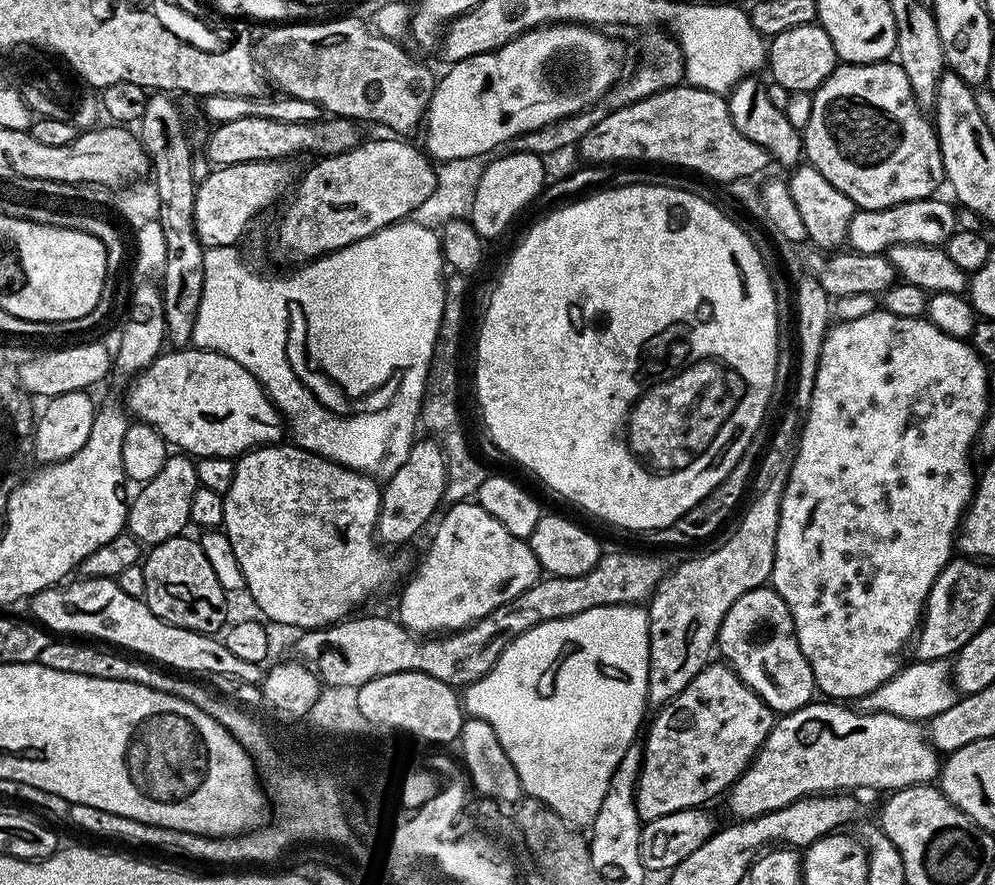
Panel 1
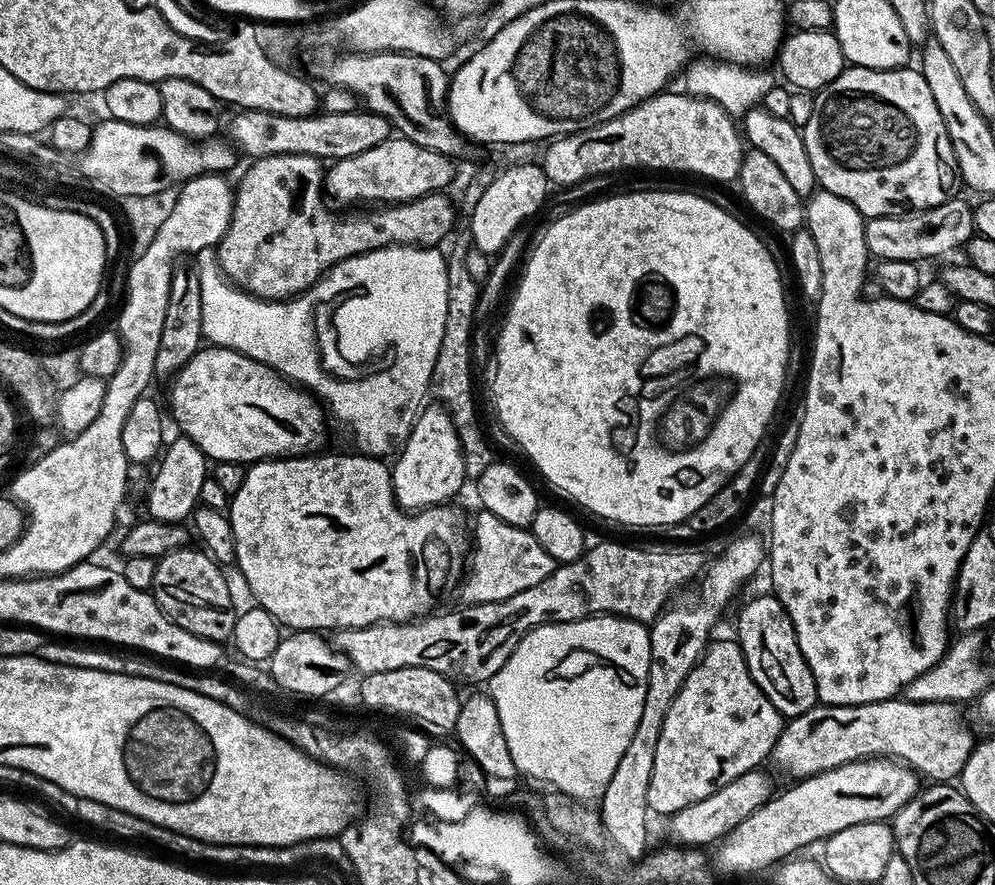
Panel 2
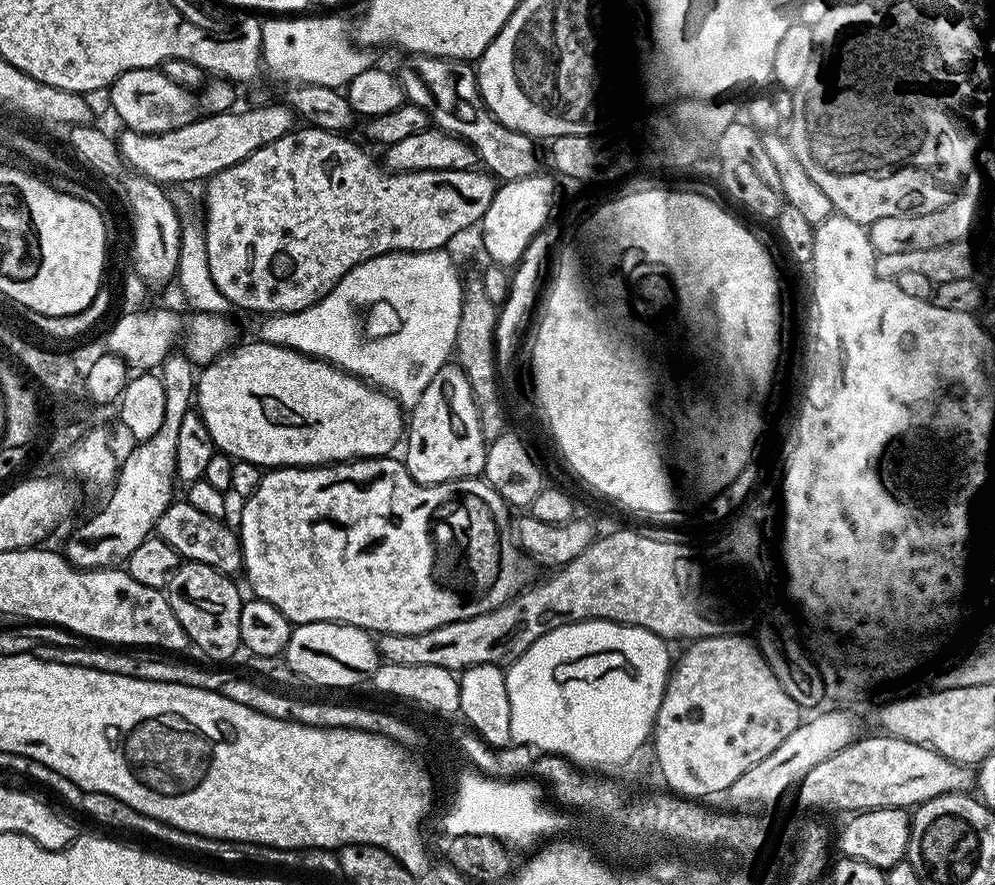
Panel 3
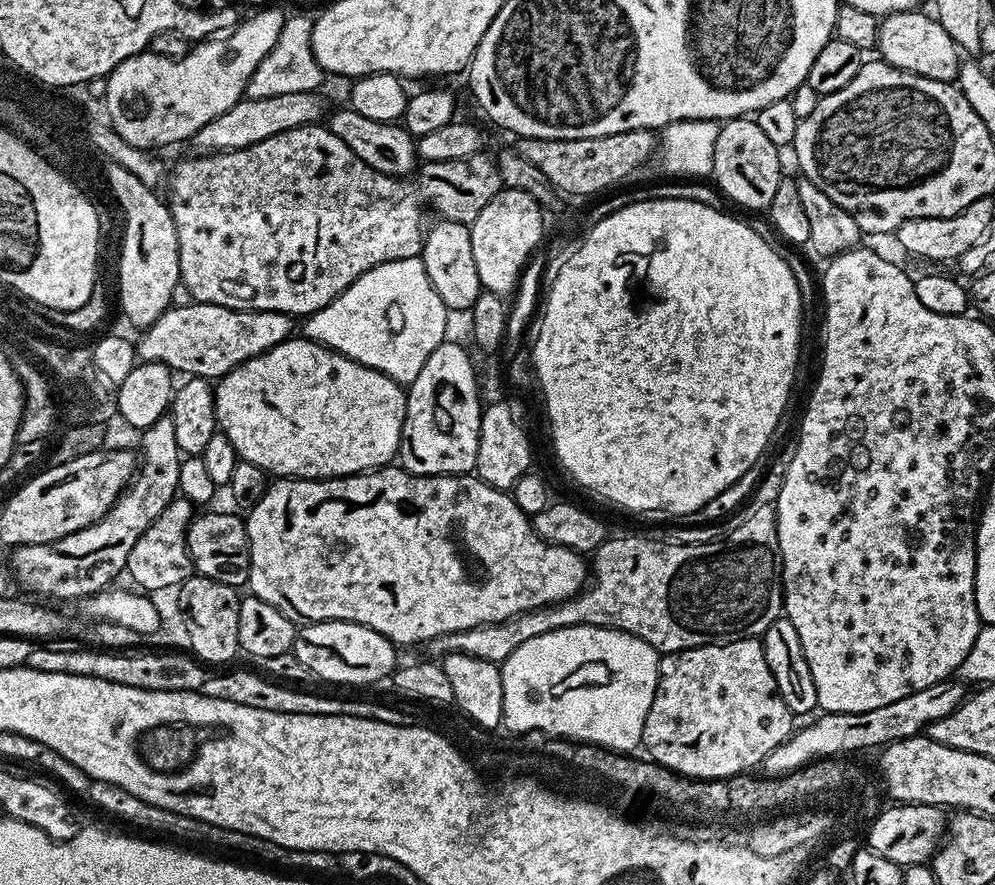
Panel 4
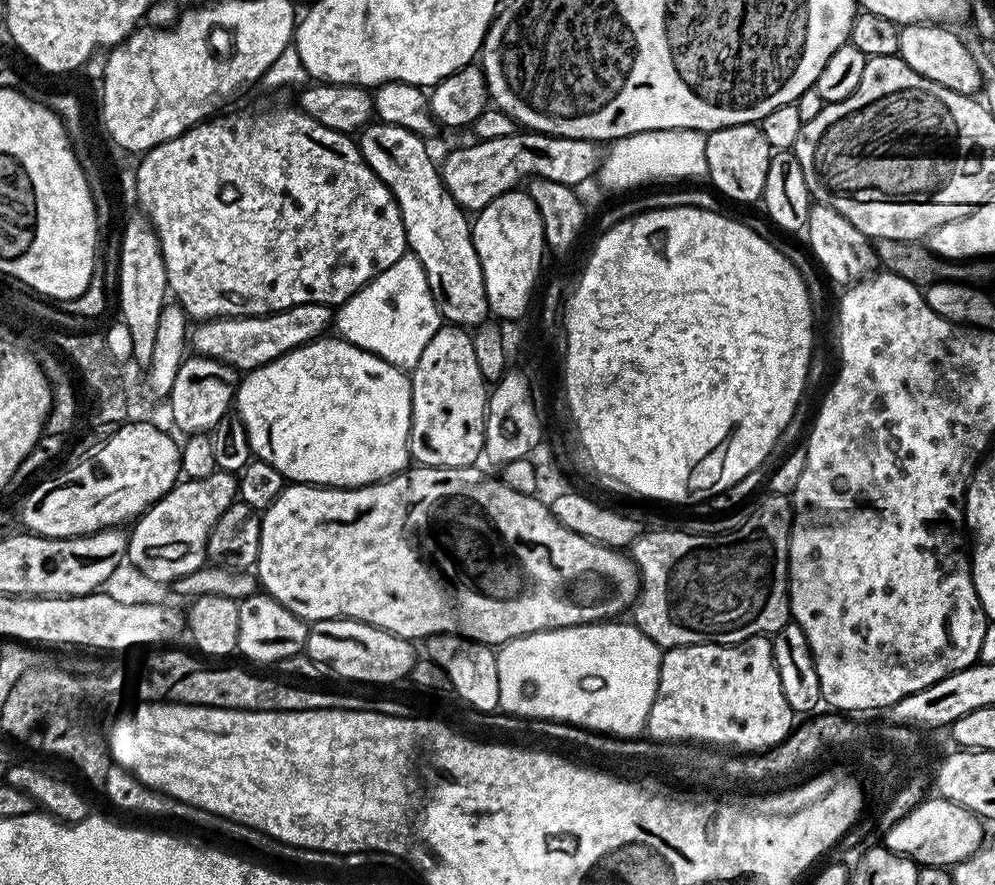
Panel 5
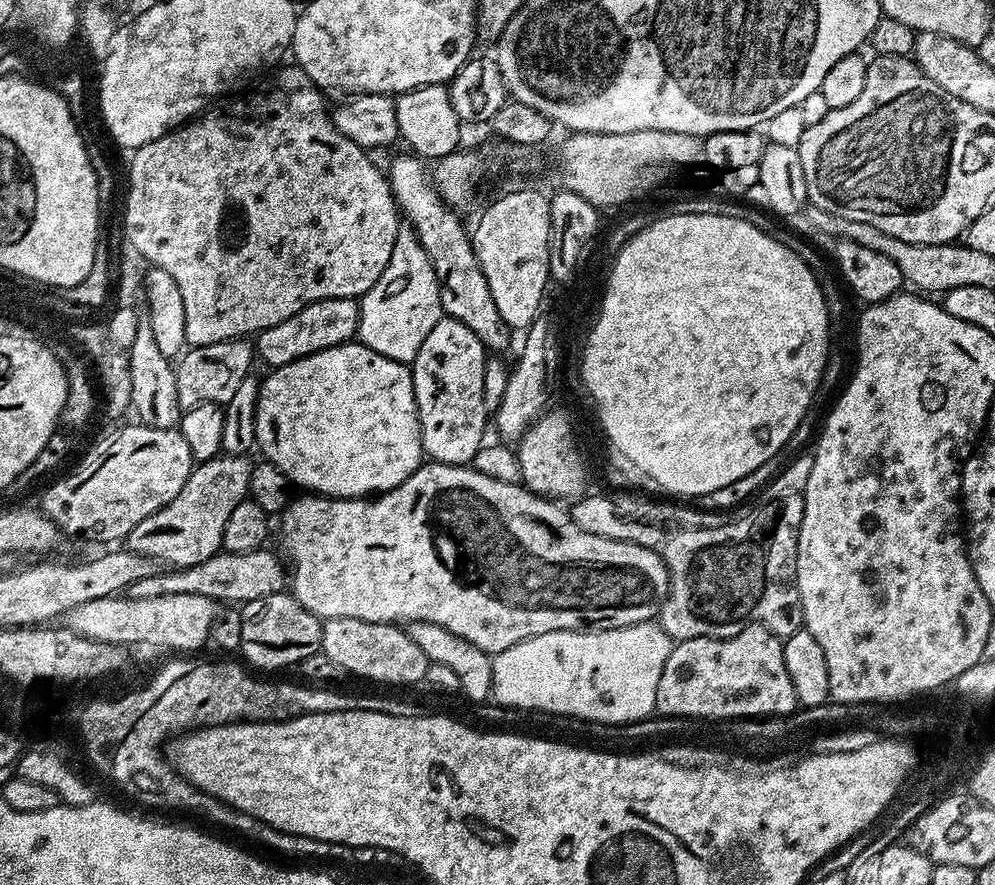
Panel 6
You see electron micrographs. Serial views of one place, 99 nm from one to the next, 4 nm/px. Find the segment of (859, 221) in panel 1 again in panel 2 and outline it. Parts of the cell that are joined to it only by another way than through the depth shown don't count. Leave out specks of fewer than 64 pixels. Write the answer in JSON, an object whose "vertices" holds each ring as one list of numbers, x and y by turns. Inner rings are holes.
{"vertices":[[953,198,921,212,905,212,903,216,873,216,864,225,869,257,877,261,925,262,931,256,944,256,955,248,963,249,976,231,972,210,971,203]]}

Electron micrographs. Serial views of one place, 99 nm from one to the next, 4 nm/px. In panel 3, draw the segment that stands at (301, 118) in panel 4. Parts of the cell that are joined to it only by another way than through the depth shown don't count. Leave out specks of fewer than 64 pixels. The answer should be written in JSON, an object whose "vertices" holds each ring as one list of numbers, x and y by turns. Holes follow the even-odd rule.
{"vertices":[[264,104,261,108,248,108,245,112,236,111,229,110,204,114,178,130,170,130,157,136,147,136,141,132,127,130,121,131,120,138,118,136,120,158,128,165,131,171,138,172,161,186,188,184,191,180,204,182,207,181,208,177,218,174,238,162,242,162,242,158,246,158,254,150,258,150,262,146,282,138,287,132,293,131,294,128,294,123,292,124,292,120,294,121,293,113,284,106,279,108,276,104]]}

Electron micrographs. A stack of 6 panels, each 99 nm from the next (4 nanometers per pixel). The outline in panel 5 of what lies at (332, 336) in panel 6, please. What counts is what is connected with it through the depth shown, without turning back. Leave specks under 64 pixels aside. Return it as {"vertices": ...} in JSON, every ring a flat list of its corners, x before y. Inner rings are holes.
{"vertices":[[303,304,287,308,281,312,271,312,268,316,224,316,221,320,205,320,197,323,190,332,190,348,195,355,205,356,211,360,217,360,228,364,234,370,241,373,250,372,254,368,266,366,266,362,274,362,282,358,282,354,293,352,303,344,311,344,319,341,320,336,327,328,334,324,334,312,327,304]]}

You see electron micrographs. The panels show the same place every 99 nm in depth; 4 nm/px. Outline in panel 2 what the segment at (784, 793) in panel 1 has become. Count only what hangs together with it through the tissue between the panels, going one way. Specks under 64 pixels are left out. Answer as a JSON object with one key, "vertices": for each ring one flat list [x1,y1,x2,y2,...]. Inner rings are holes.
{"vertices":[[907,698,870,702,869,704,820,704,806,710,801,716,793,716,780,731,780,737,772,747,771,763,776,763,791,778,816,776,826,770,834,770,855,760,887,758,899,760,913,772,932,782,952,782,966,766,974,747,972,732,960,717,961,709,950,702,914,702]]}

